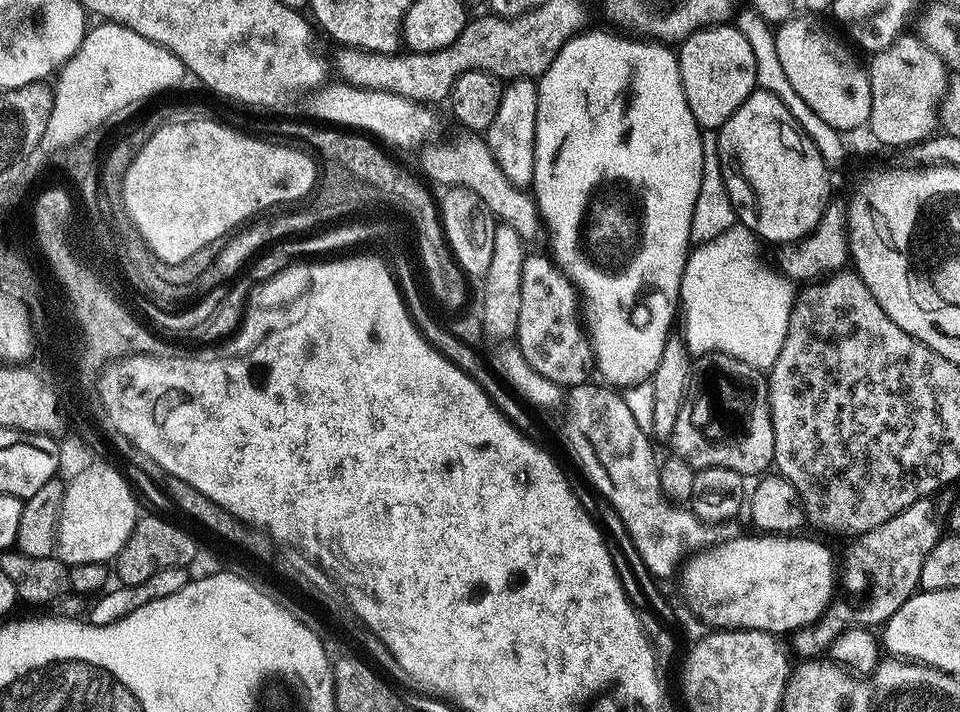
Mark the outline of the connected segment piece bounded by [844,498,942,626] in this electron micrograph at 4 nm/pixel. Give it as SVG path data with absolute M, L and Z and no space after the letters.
M928 498L916 500L906 506L906 510L894 514L894 518L882 522L882 526L861 532L849 543L852 545L844 560L844 568L848 571L844 580L850 591L864 595L865 625L883 625L885 620L895 614L898 606L902 606L902 602L906 602L920 588L922 565L942 535L932 502Z

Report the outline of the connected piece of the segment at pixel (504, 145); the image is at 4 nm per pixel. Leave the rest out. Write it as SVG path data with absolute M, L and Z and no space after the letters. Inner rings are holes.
M517 77L504 87L502 102L494 122L485 133L488 148L494 154L502 174L518 188L527 189L532 183L534 174L534 146L536 145L537 124L537 83L529 77Z

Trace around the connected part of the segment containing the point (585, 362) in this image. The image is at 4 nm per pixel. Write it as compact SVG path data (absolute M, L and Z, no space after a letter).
M525 255L522 262L522 306L518 306L518 326L514 344L520 350L522 357L538 374L556 383L561 390L567 390L579 384L589 383L591 372L594 372L594 357L592 343L588 341L588 333L582 323L582 310L578 305L578 293L564 272L556 265L556 261L544 256Z

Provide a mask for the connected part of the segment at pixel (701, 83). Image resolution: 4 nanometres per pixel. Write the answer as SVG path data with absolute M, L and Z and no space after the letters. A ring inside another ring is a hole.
M726 23L717 24L711 28L701 28L699 32L687 36L678 48L682 90L686 94L690 114L694 114L696 123L700 125L701 129L714 128L719 130L730 118L730 114L734 114L734 110L738 110L738 106L742 106L742 102L746 102L748 95L757 91L758 88L756 82L756 59L754 58L754 50L750 50L749 33L747 31L739 32L738 29L732 27L731 23ZM723 64L729 64L729 85L716 84L716 76L711 72L712 67L720 68Z

